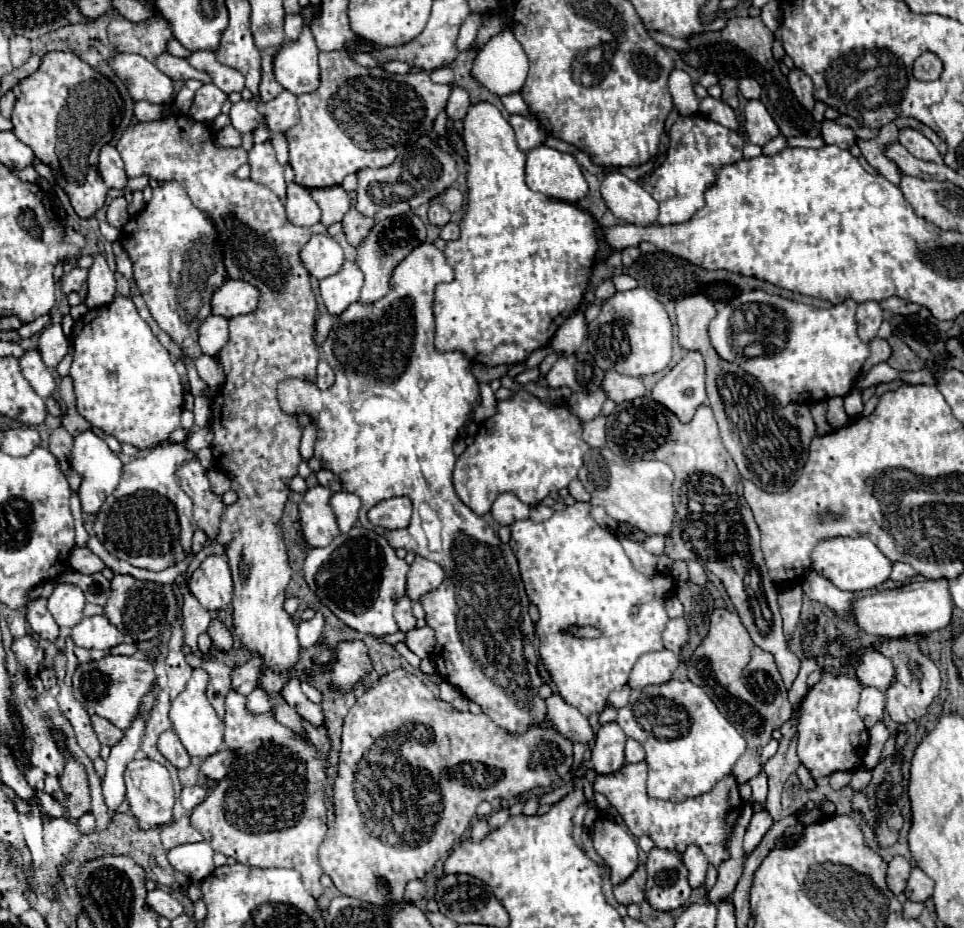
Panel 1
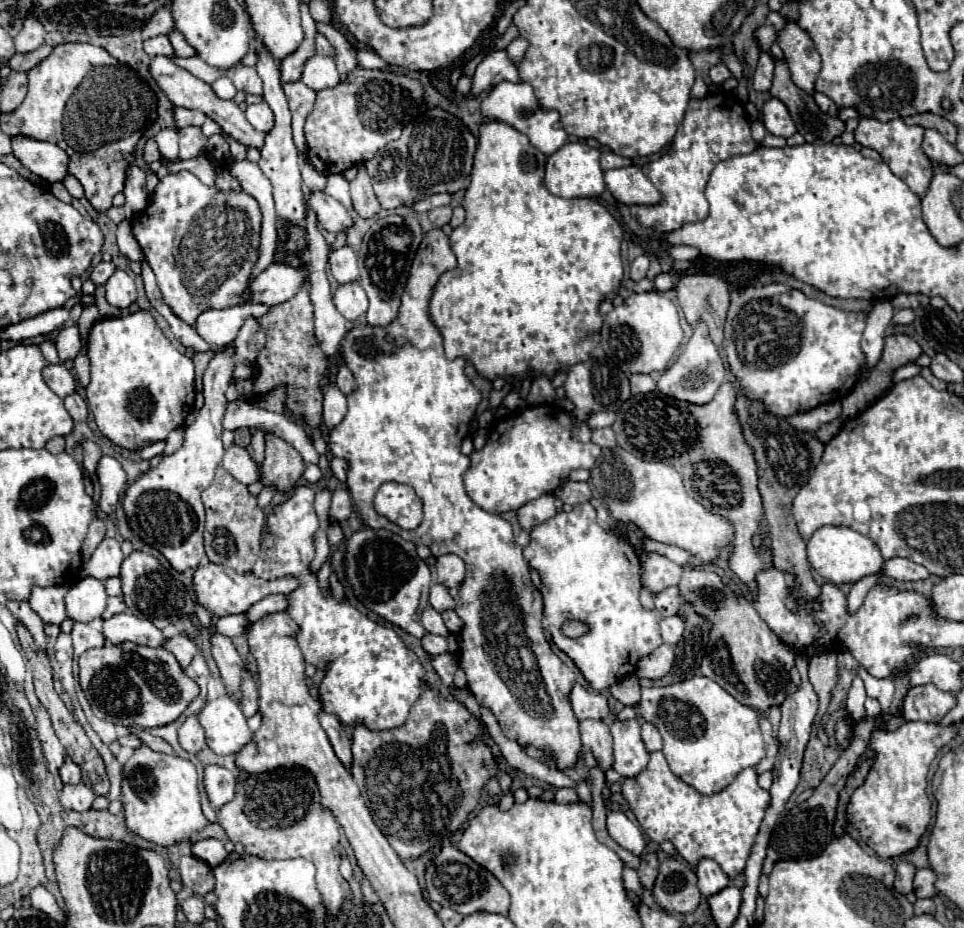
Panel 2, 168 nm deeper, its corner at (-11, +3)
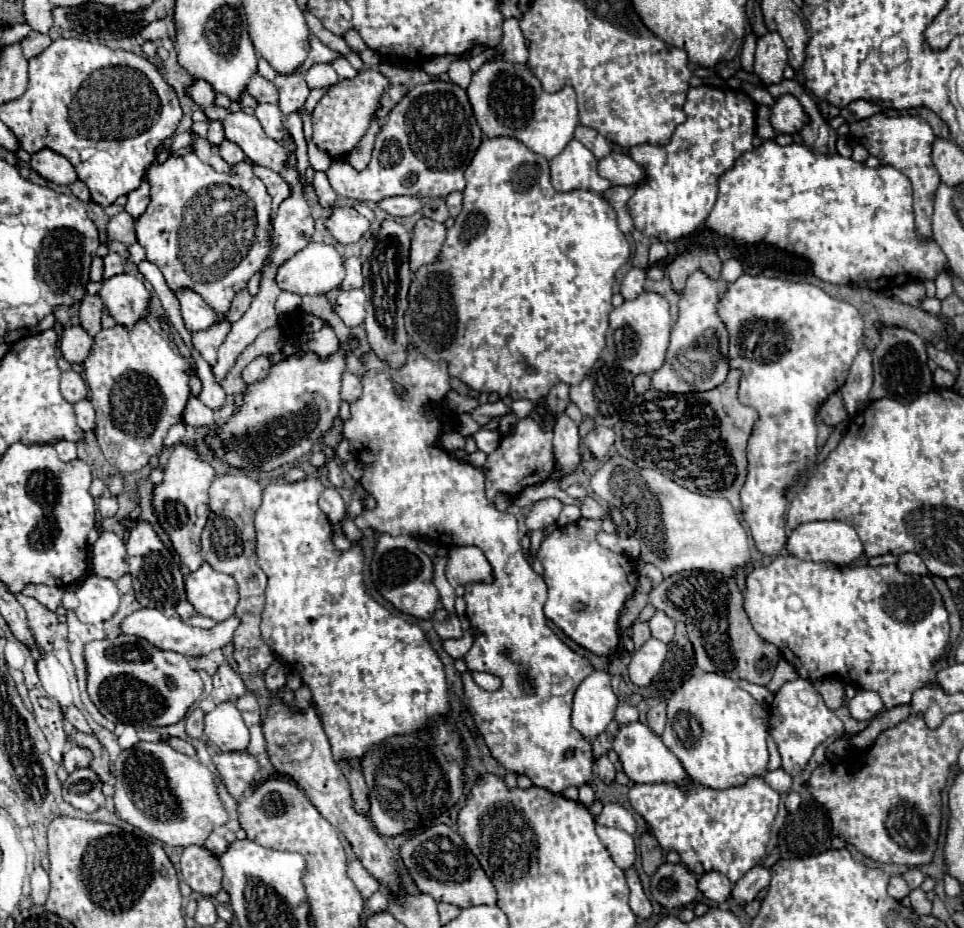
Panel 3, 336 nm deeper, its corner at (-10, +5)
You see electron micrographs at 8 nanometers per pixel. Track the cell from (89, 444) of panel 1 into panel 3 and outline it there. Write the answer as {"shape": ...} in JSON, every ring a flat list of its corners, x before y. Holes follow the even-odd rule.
{"shape":[[98,499,98,511,102,517,114,517,118,511,116,499]]}

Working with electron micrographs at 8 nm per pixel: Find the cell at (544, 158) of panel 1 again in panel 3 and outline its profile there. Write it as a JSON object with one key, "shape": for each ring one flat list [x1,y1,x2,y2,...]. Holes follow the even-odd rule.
{"shape":[[572,139,560,155,550,159,552,187,560,193,568,193,574,189,602,193,610,187,610,181,600,177,596,167,596,157,580,141]]}

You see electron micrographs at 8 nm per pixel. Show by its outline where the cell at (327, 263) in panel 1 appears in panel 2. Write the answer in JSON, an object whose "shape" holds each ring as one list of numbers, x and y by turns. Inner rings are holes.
{"shape":[[341,247,337,251,329,253,329,265,333,277,343,285,343,283,353,283,359,279,359,269,357,269,357,255,351,247]]}

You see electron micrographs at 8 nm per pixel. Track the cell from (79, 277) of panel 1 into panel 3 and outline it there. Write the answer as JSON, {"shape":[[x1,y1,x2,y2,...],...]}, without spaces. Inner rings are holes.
{"shape":[[110,251,104,257,104,279,110,279,110,277,114,277,118,273,122,273,122,259,120,259,118,253]]}

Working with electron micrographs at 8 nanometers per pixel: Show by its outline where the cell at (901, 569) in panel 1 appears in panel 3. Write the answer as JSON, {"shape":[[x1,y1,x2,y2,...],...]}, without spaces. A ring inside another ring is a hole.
{"shape":[[902,553,898,557,896,567,898,567,898,571,902,571,906,575,926,575,928,573,924,561,916,553]]}

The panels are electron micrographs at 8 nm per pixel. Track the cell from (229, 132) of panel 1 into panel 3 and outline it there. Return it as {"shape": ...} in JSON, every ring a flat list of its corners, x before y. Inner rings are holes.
{"shape":[[222,141,222,145,220,145,220,157,222,157,224,161,232,163,232,165,242,163,242,161,246,159,244,151,242,151,236,143,230,143,230,141]]}

